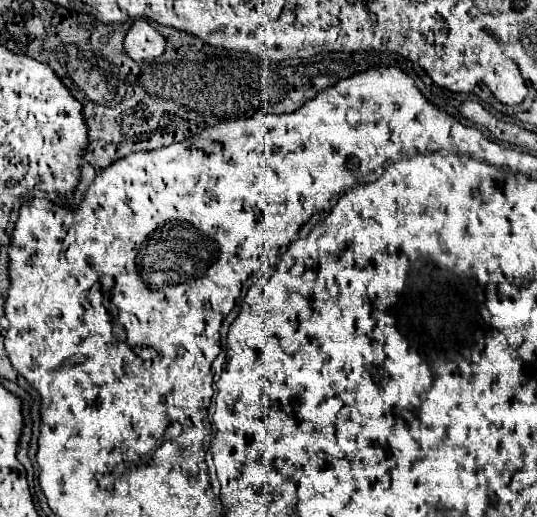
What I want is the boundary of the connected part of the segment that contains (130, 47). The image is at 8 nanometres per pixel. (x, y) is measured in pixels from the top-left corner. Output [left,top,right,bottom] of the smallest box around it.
[125,19,165,61]

